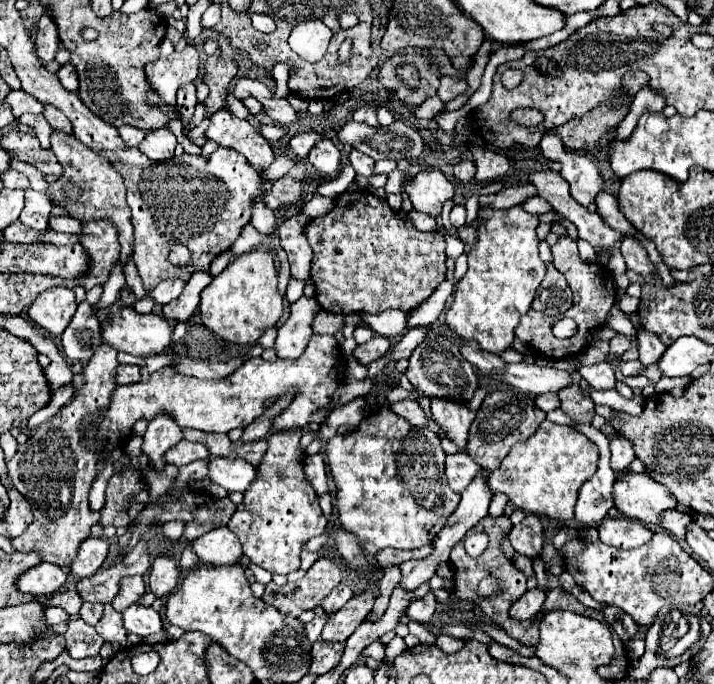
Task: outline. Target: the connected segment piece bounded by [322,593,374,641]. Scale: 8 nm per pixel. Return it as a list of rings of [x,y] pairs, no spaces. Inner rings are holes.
[[[370,593],[354,595],[346,607],[342,607],[338,613],[330,617],[330,621],[324,625],[322,639],[324,641],[346,641],[356,627],[366,619],[374,605],[374,597]]]

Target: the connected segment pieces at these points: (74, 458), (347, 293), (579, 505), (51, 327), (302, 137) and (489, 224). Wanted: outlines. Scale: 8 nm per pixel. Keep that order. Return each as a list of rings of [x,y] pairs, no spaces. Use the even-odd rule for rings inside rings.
[[[102,343],[96,349],[96,353],[90,357],[90,361],[84,365],[82,373],[86,377],[86,385],[74,393],[74,399],[68,405],[64,405],[60,409],[60,415],[54,415],[48,423],[42,423],[26,443],[18,445],[16,455],[8,461],[8,477],[10,477],[12,485],[28,499],[28,503],[32,505],[32,511],[34,511],[34,521],[30,523],[30,529],[26,529],[24,535],[20,535],[18,539],[12,539],[12,547],[16,551],[42,551],[44,561],[54,563],[64,569],[74,559],[80,543],[84,539],[88,539],[90,527],[100,521],[100,511],[92,511],[90,503],[88,503],[88,493],[98,475],[98,469],[96,469],[98,453],[94,451],[94,443],[90,439],[90,427],[86,427],[86,441],[82,441],[80,431],[82,431],[82,423],[86,417],[102,415],[102,411],[106,411],[106,407],[110,405],[110,395],[118,387],[114,383],[114,371],[120,365],[116,355],[118,355],[118,351],[114,347],[110,347],[108,343]]]
[[[344,191],[342,195],[336,197],[334,201],[334,209],[324,215],[324,217],[316,217],[308,223],[306,227],[306,235],[310,239],[310,245],[312,245],[312,251],[314,251],[314,259],[312,259],[312,271],[310,271],[310,277],[316,285],[316,301],[320,303],[320,307],[324,311],[332,311],[332,313],[342,313],[342,315],[350,315],[350,313],[358,313],[358,311],[364,311],[364,313],[382,313],[386,309],[400,309],[404,313],[410,313],[414,311],[420,303],[424,303],[432,293],[434,289],[446,279],[446,253],[444,253],[444,239],[438,231],[430,231],[430,233],[422,233],[418,231],[414,225],[410,225],[408,221],[402,221],[396,211],[392,211],[386,203],[386,199],[380,199],[380,197],[374,197],[374,193],[370,191]]]
[[[578,425],[578,431],[582,431],[586,437],[590,437],[598,449],[600,449],[600,461],[598,471],[580,487],[580,495],[574,509],[574,519],[580,525],[598,525],[612,503],[612,485],[616,481],[616,473],[610,467],[610,441],[608,437],[594,429],[592,425]]]
[[[50,287],[34,299],[34,303],[28,309],[28,315],[48,333],[62,335],[74,311],[76,311],[74,291],[68,287]]]
[[[304,131],[292,137],[292,141],[288,141],[288,145],[292,145],[292,151],[296,157],[304,159],[310,153],[310,147],[314,147],[314,143],[318,143],[318,139],[322,139],[324,133],[316,133],[316,131]]]
[[[520,205],[510,209],[490,209],[480,207],[478,217],[486,219],[484,225],[478,227],[478,243],[468,255],[468,273],[458,281],[452,305],[446,309],[446,325],[448,329],[464,341],[476,341],[484,351],[502,353],[512,347],[514,343],[514,329],[520,323],[520,317],[530,311],[536,287],[546,275],[546,265],[538,259],[538,215],[526,213]]]

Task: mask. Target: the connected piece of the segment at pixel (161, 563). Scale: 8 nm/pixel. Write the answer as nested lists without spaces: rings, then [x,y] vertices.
[[[168,555],[156,557],[156,561],[152,563],[148,589],[156,597],[166,597],[166,595],[170,595],[176,589],[178,575],[180,575],[180,569],[178,569],[174,557],[168,557]]]

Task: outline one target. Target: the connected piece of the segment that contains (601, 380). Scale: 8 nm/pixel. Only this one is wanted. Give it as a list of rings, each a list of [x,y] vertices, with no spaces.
[[[596,363],[596,365],[586,365],[580,369],[580,375],[594,385],[594,389],[612,389],[616,385],[614,369],[608,363]]]

